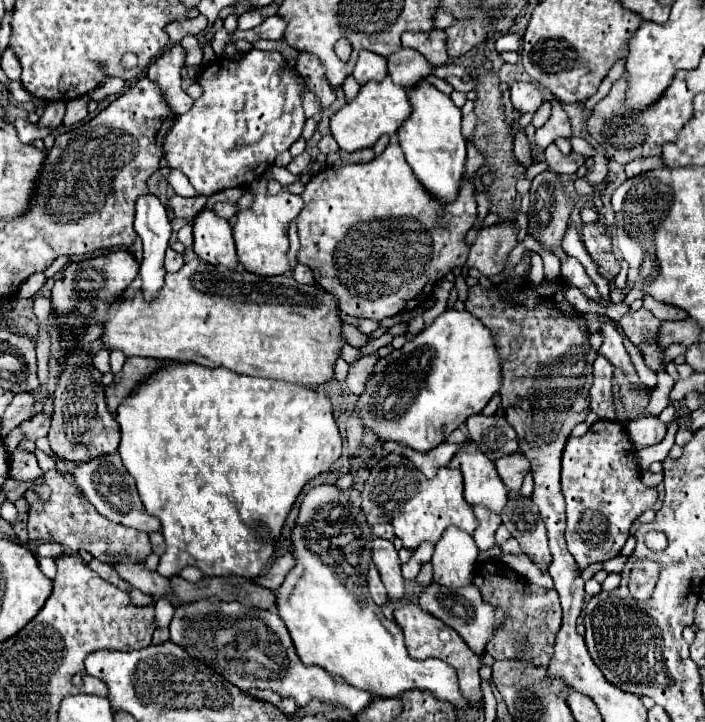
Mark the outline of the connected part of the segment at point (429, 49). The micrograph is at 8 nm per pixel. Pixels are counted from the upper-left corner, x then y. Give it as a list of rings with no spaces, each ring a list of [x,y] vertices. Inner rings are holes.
[[[430,30],[430,32],[404,32],[402,46],[414,48],[424,54],[424,58],[434,64],[442,66],[448,60],[446,54],[446,32],[444,30]]]

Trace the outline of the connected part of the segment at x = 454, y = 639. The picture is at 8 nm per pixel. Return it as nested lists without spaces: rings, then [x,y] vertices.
[[[404,604],[400,608],[396,608],[394,618],[398,622],[398,626],[404,630],[404,638],[406,638],[406,648],[410,652],[412,658],[440,658],[446,664],[450,664],[460,680],[460,692],[462,696],[468,700],[470,706],[480,706],[482,704],[482,688],[480,688],[480,658],[470,652],[470,648],[466,646],[466,642],[460,638],[460,634],[446,626],[442,620],[438,620],[436,616],[424,612],[418,604]]]

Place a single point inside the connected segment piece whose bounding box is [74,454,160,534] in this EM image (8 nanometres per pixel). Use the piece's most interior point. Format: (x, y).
(104, 481)

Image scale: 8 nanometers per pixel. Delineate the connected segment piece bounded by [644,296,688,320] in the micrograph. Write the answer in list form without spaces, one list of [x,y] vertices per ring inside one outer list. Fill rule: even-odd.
[[[644,296],[644,308],[648,308],[656,318],[660,320],[686,320],[686,312],[682,312],[680,308],[674,308],[670,304],[662,304],[658,300],[654,300],[652,296]]]

